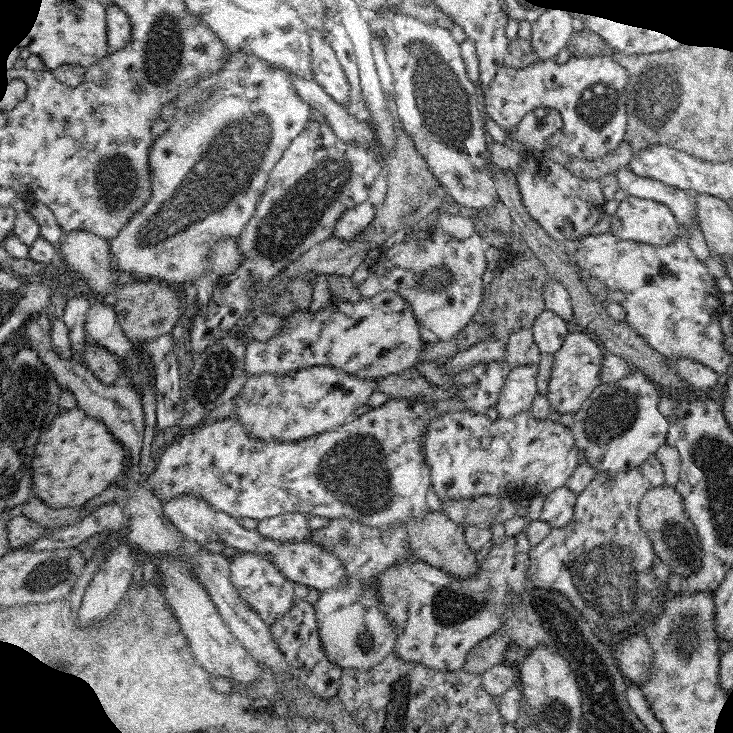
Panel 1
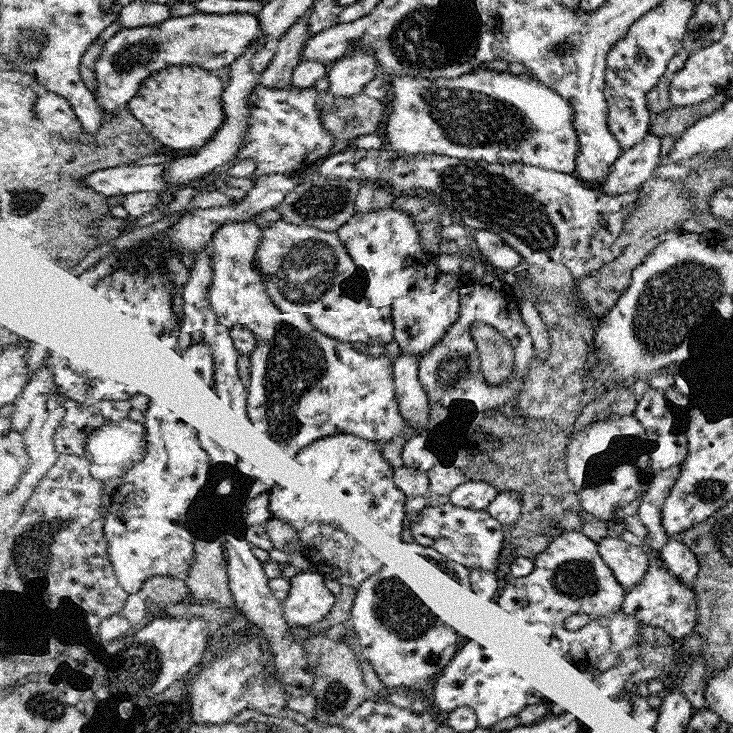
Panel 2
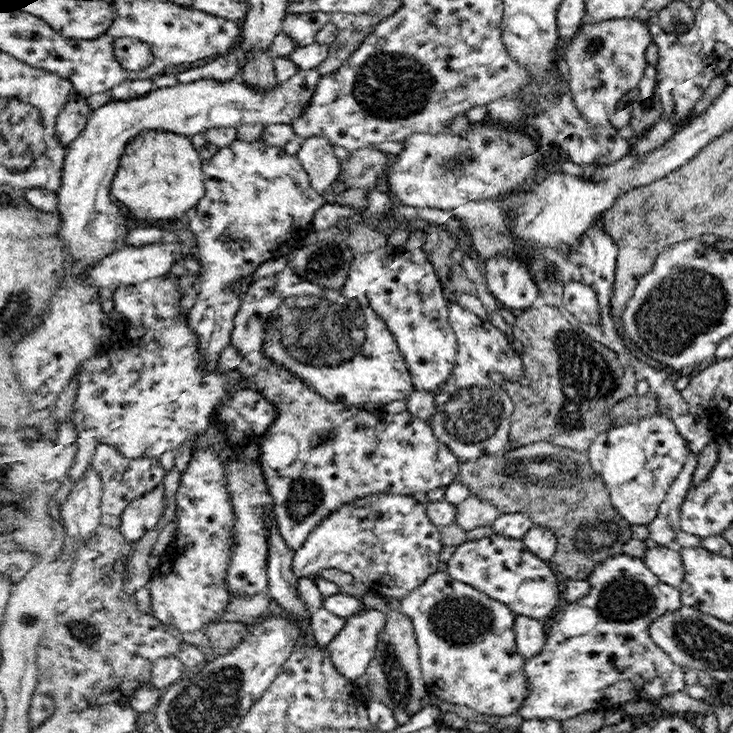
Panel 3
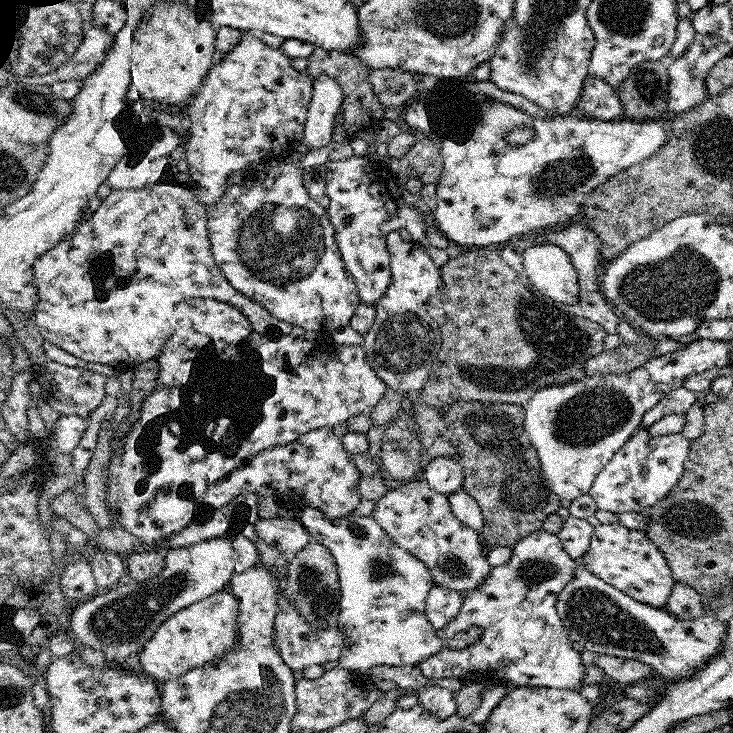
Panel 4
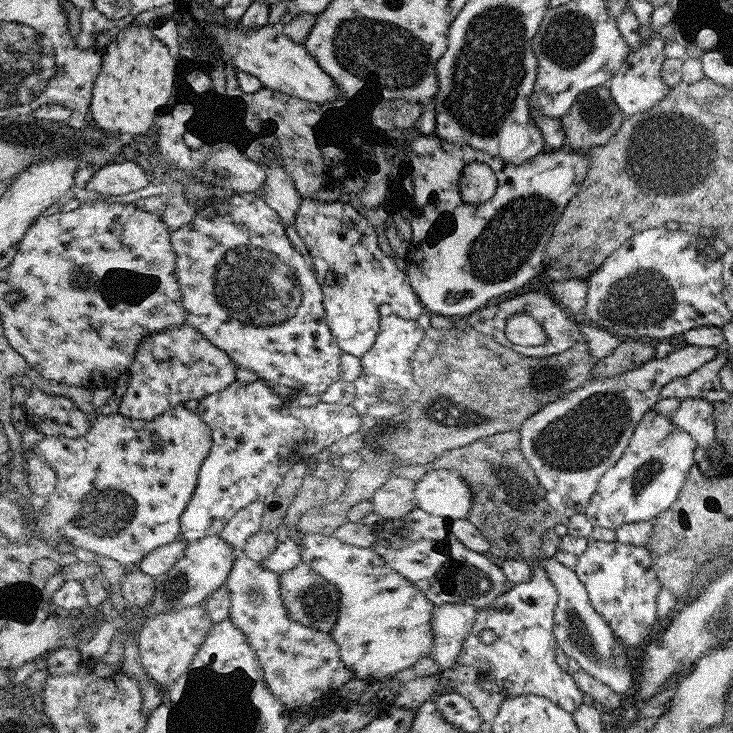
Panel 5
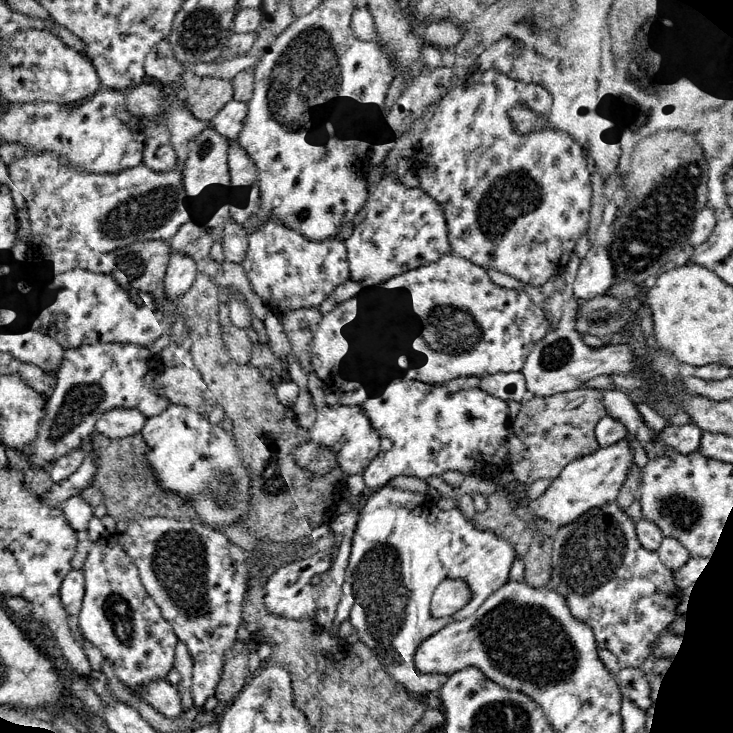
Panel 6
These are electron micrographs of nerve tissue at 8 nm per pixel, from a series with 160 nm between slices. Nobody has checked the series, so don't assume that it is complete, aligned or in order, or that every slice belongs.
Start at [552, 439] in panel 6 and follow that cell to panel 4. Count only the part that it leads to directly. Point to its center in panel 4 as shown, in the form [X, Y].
[362, 112]

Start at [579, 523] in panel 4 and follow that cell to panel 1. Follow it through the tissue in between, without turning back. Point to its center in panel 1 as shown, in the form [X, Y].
[638, 218]

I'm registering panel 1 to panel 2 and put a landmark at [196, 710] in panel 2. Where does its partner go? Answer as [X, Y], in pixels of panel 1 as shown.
[610, 669]

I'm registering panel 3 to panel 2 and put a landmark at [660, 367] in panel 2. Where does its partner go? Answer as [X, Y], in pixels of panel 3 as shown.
[664, 386]

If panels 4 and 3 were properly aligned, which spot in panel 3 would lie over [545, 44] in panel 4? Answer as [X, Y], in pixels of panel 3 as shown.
[522, 89]

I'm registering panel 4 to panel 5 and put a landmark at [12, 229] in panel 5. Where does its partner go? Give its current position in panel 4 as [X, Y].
[48, 212]

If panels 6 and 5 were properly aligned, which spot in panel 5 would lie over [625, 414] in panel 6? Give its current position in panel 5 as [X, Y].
[232, 78]

